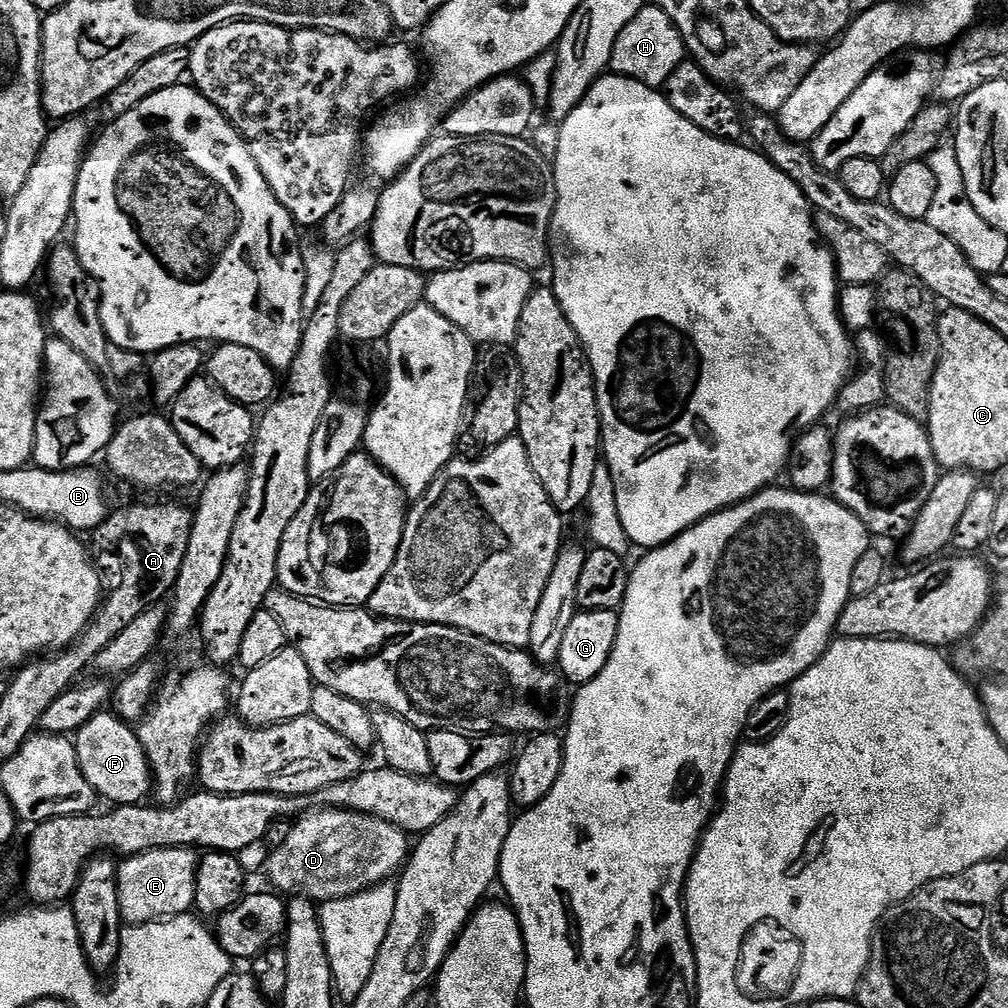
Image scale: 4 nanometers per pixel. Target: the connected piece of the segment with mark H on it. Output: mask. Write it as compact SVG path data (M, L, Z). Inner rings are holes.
M646 6L634 14L634 19L618 34L618 42L614 42L612 51L611 71L618 76L629 76L643 84L649 84L651 88L663 89L664 83L674 74L674 70L686 58L684 39L670 22L666 10L655 6Z

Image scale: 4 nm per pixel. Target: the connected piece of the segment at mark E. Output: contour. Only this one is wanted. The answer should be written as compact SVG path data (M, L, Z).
M152 848L118 864L118 902L125 925L154 924L169 916L193 911L196 902L196 871L200 861L191 848Z

